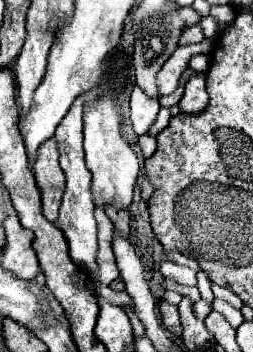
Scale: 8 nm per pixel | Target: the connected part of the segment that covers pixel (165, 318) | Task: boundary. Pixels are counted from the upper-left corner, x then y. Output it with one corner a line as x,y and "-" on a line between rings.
161,302
159,306
161,310
161,322
165,326
165,330
169,330
173,336
181,336
181,322
179,322
179,312
177,312
177,306
171,306
167,302

